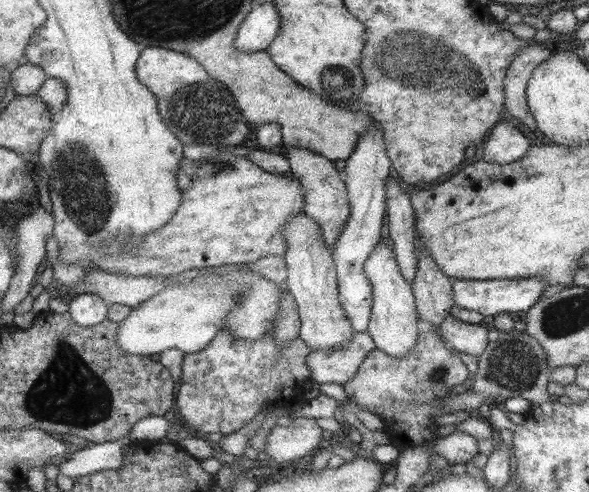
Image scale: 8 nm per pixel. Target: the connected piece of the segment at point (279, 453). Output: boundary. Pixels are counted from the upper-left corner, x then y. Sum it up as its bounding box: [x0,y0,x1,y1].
[264,418,321,463]

